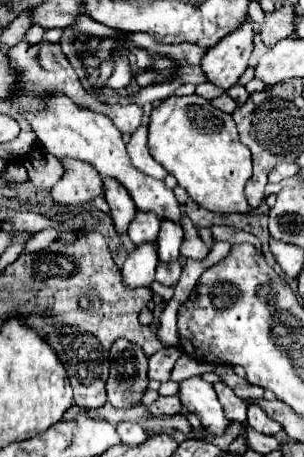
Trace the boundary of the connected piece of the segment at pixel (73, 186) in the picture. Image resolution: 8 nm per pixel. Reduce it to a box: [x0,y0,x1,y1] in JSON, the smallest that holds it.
[51,159,103,205]

